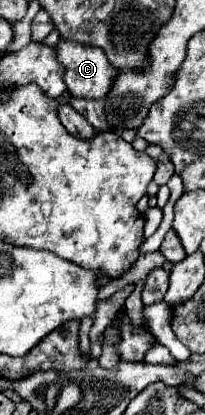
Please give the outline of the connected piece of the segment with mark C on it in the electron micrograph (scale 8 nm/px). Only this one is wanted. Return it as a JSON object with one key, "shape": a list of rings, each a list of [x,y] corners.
{"shape":[[[60,40],[56,44],[56,52],[58,60],[66,68],[66,86],[74,98],[104,100],[108,96],[118,76],[118,68],[110,66],[100,48]]]}

